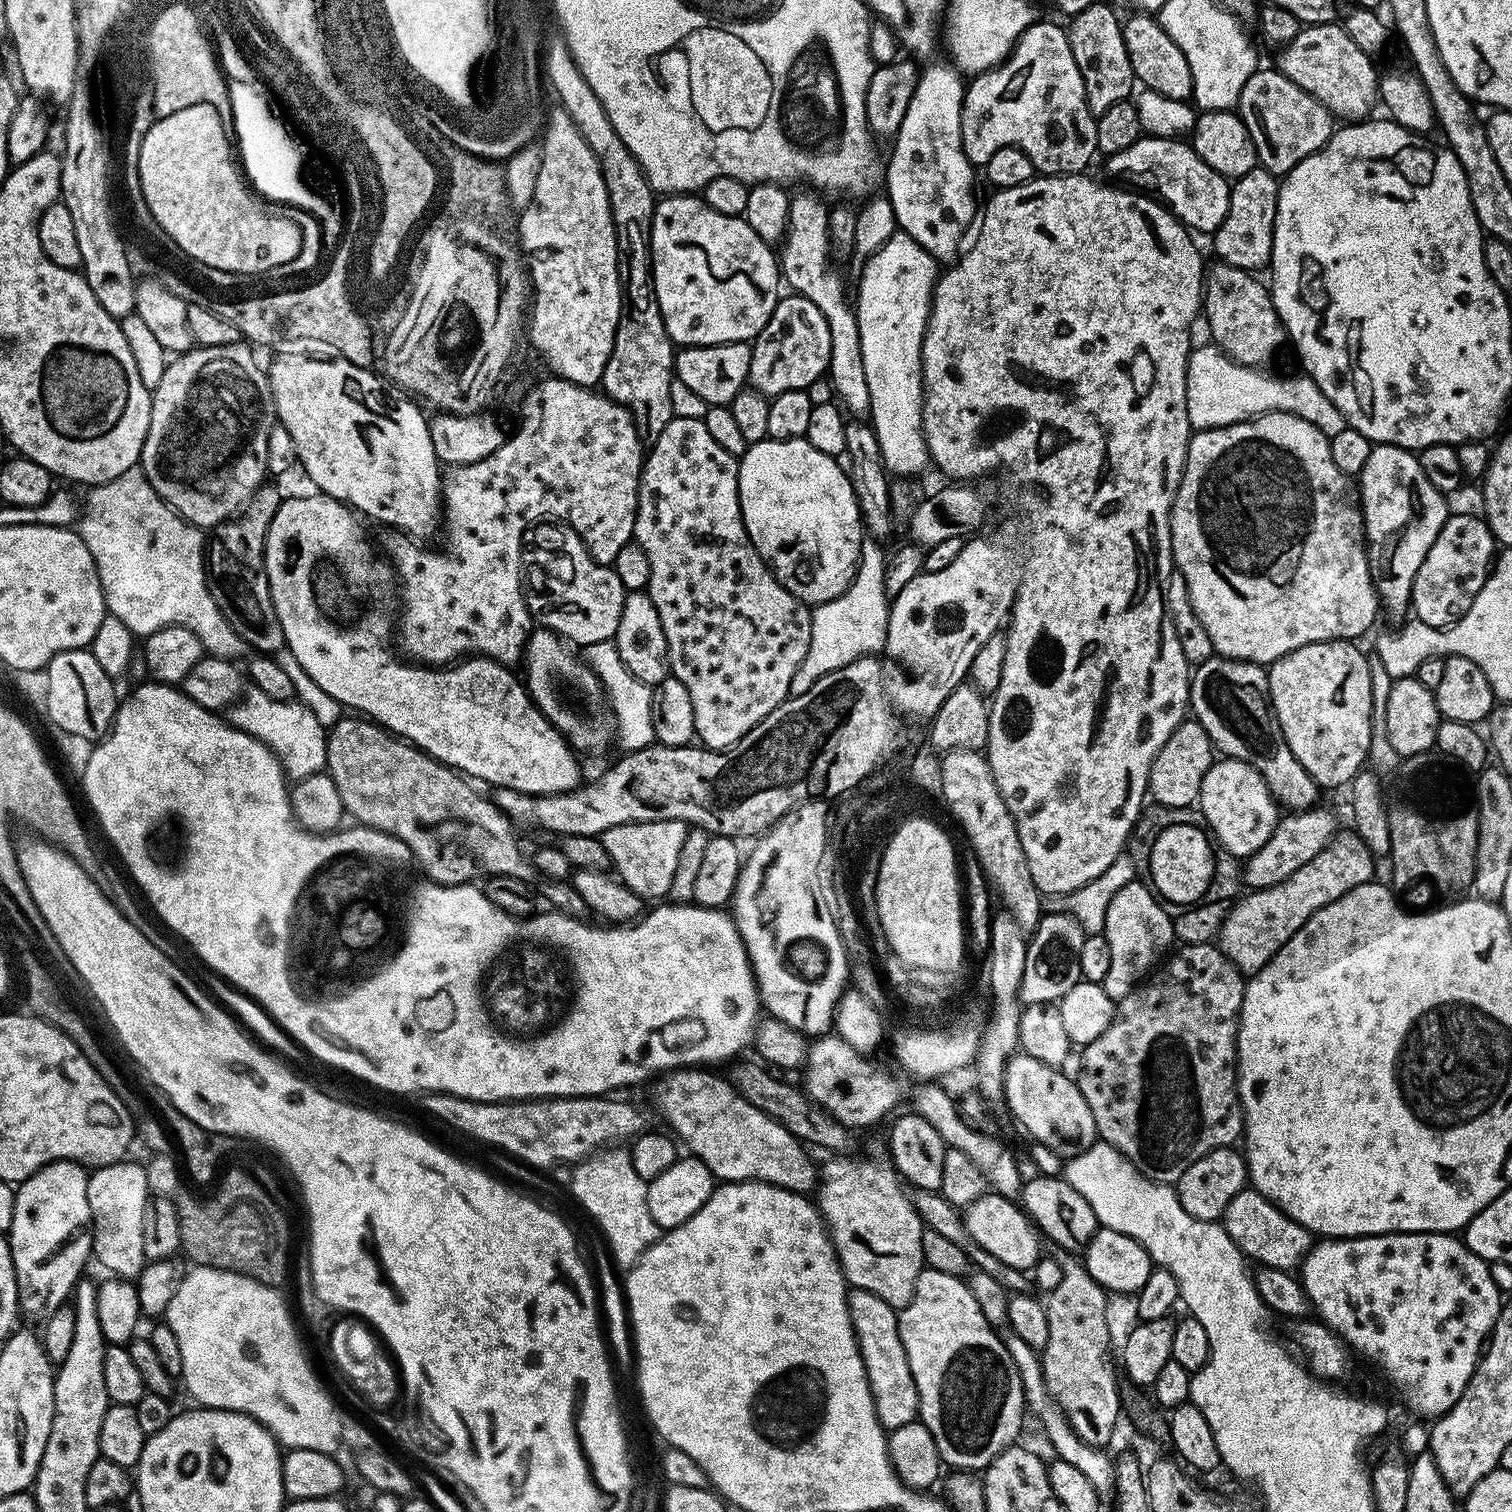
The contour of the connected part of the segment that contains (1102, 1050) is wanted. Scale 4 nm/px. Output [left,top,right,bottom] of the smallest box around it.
[1074,943,1246,1185]

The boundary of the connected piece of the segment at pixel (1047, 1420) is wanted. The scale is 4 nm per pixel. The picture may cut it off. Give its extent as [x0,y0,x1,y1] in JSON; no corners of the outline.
[1002,1330,1116,1494]

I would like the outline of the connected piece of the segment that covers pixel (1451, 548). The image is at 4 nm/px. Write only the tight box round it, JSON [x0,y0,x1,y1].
[1410,512,1498,628]

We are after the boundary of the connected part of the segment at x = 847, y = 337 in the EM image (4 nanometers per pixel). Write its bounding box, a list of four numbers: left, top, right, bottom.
[778,191,871,418]

